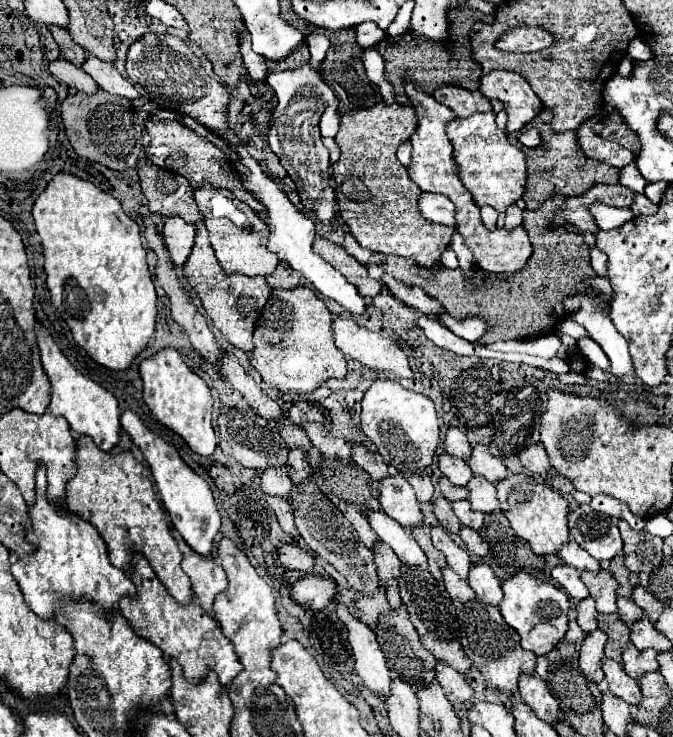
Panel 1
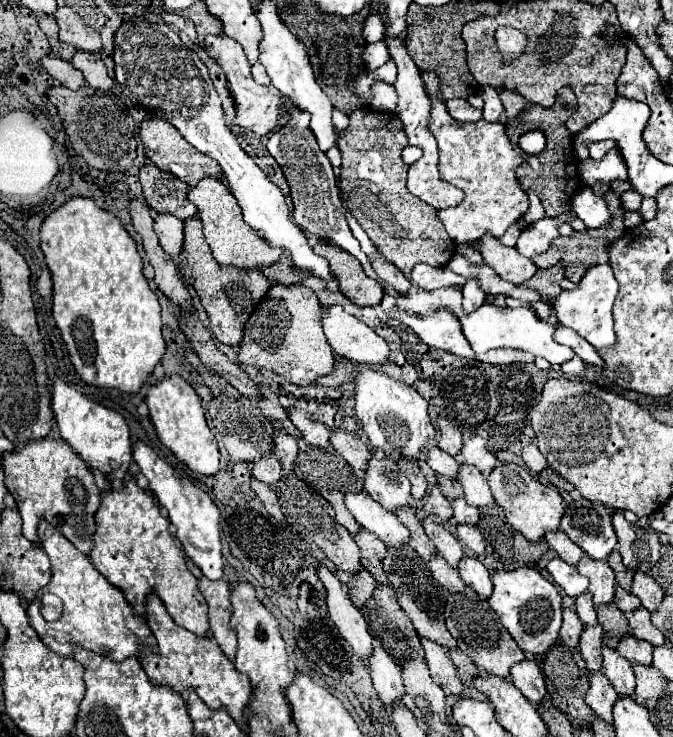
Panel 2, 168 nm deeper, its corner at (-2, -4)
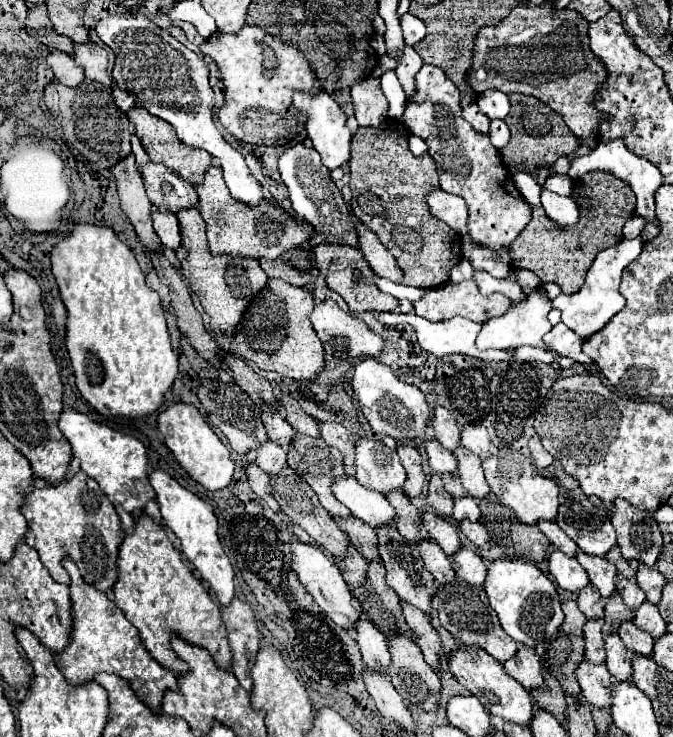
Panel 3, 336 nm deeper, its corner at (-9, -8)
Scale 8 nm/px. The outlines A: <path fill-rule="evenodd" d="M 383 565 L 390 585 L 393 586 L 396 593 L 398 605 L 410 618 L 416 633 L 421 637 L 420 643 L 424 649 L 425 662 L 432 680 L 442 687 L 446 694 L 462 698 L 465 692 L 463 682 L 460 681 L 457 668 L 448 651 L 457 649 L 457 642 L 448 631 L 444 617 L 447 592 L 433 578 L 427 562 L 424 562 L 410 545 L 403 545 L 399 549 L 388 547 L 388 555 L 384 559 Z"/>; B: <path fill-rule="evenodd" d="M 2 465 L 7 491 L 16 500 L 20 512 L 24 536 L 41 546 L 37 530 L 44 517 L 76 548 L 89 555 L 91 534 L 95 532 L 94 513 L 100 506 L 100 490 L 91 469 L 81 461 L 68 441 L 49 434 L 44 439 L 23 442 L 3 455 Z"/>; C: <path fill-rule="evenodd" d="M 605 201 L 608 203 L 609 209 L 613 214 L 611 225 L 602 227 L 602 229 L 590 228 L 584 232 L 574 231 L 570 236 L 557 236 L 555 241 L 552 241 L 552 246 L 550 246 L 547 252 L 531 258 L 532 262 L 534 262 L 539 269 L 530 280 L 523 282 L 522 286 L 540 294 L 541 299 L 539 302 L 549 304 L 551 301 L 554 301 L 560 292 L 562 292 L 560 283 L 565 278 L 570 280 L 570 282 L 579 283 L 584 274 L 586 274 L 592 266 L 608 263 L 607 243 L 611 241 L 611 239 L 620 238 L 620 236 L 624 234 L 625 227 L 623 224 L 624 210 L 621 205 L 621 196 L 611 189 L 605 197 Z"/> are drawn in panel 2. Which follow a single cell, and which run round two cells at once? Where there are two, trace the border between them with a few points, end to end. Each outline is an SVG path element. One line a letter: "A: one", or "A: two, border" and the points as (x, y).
A: two, border (421, 638), (425, 637), (435, 641), (447, 650)
B: one
C: two, border (539, 269), (560, 262), (563, 265), (565, 277)

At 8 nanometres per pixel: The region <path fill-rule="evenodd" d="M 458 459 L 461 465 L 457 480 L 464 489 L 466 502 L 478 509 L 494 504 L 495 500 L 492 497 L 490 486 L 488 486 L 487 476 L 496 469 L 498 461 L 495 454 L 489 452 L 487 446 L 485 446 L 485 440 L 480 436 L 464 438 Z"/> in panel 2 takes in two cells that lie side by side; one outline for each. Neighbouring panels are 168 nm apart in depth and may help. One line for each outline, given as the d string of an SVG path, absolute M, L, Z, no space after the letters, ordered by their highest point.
M480 436L463 439L462 450L458 457L460 463L474 466L485 476L489 476L498 463L495 454L489 452L485 440Z
M461 463L457 480L464 489L466 502L471 506L480 509L495 503L487 477L474 466Z

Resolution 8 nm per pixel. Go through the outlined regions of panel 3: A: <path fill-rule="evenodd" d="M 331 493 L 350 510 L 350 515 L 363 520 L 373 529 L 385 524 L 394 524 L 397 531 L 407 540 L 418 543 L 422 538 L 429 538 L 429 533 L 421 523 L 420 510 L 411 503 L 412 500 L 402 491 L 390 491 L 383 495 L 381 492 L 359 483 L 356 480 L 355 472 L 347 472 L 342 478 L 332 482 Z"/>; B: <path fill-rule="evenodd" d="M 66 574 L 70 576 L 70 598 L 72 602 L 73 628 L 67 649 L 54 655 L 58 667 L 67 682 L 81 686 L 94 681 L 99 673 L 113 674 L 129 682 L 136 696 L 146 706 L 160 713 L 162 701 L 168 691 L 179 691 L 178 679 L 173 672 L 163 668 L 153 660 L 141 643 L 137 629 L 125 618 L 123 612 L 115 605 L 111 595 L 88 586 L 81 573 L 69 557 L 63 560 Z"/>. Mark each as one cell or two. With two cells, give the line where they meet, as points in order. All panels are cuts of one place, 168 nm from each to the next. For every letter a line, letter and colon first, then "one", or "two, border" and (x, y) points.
A: two, border (383, 495), (394, 510), (393, 523)
B: one

